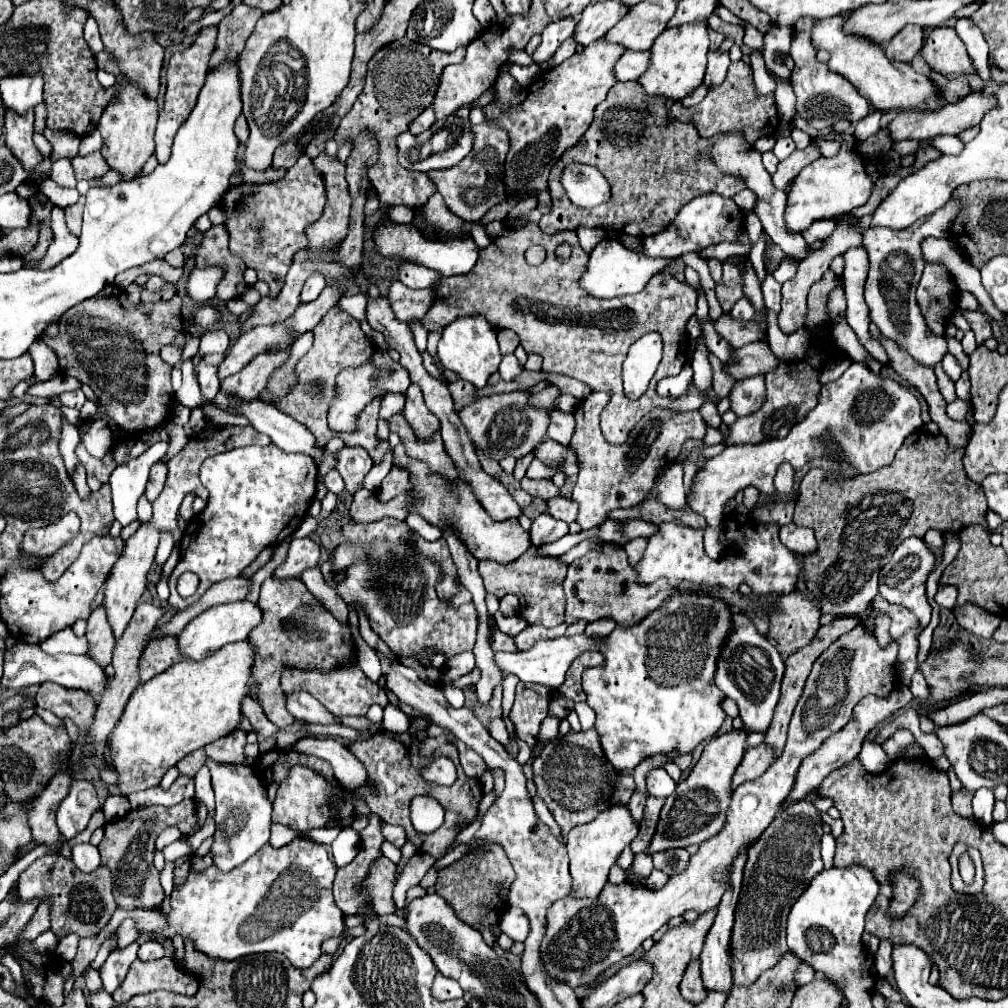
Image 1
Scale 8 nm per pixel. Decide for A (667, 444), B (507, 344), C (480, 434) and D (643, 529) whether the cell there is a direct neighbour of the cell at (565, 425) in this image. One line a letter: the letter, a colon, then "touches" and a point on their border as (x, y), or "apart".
A: touches (573, 430)
B: apart
C: touches (546, 426)
D: apart

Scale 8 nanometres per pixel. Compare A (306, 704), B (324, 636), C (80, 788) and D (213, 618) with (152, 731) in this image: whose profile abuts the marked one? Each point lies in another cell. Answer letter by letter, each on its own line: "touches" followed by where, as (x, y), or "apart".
A: apart
B: touches (254, 665)
C: apart
D: touches (214, 651)

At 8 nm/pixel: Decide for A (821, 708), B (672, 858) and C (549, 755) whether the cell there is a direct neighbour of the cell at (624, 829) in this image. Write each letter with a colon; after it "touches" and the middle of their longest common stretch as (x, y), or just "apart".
A: touches (590, 897)
B: apart
C: touches (584, 823)

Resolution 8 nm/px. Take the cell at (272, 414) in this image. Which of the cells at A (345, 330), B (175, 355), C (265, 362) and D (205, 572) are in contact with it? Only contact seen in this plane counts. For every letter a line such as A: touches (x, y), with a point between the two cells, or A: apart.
A: touches (297, 422)
B: apart
C: touches (245, 398)
D: touches (295, 452)

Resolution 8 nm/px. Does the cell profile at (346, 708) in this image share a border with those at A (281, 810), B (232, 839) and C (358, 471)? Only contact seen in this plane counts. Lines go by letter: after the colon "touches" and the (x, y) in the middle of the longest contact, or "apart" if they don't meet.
A: apart
B: apart
C: apart

